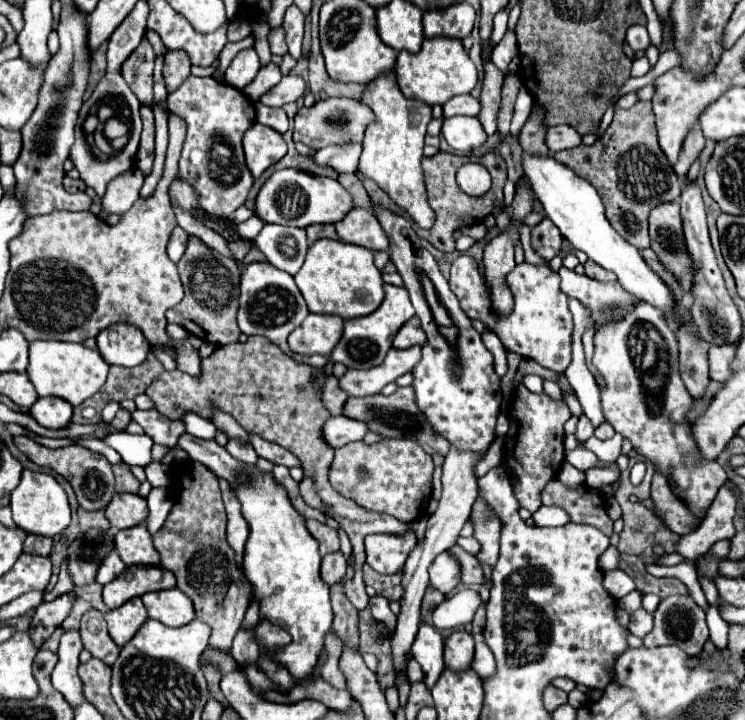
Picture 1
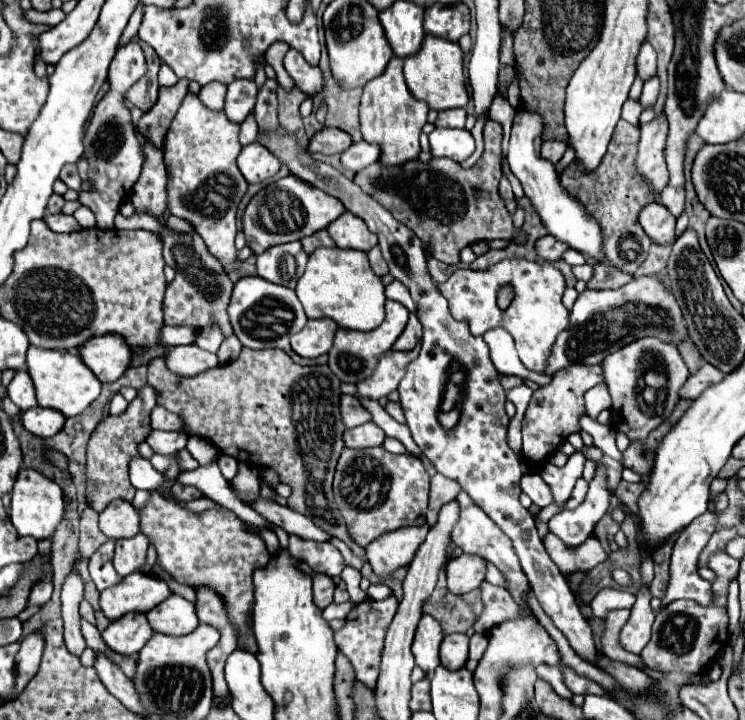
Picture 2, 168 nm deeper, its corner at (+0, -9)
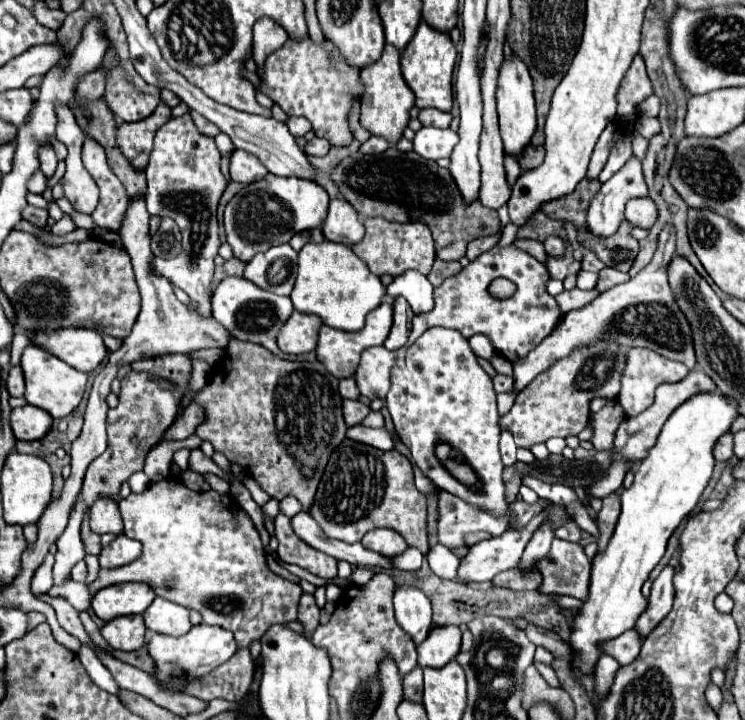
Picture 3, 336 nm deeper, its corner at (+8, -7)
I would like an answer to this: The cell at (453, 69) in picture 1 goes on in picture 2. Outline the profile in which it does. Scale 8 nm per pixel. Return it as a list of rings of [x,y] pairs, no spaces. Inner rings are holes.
[[[431,34],[425,36],[423,46],[417,54],[405,58],[405,82],[411,94],[429,104],[435,110],[447,108],[465,108],[469,102],[469,94],[463,78],[463,52],[457,42],[447,42],[443,38],[435,38]]]

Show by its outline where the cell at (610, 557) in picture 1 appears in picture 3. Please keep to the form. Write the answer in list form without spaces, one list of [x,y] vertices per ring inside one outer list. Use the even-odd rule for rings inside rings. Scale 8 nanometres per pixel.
[[[555,538],[549,554],[537,562],[537,568],[543,576],[543,584],[538,589],[541,592],[575,596],[583,602],[589,598],[591,560],[581,544]]]

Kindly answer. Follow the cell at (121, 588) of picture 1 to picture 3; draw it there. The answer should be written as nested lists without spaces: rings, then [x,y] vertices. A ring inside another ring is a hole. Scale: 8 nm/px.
[[[123,582],[101,588],[93,600],[91,608],[101,620],[111,620],[125,614],[143,614],[153,602],[155,592],[143,582]]]

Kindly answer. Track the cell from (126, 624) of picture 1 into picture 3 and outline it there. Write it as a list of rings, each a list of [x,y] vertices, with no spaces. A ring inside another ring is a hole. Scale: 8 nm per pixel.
[[[119,616],[109,620],[103,628],[101,628],[101,636],[107,640],[107,644],[113,650],[139,650],[145,646],[145,624],[143,624],[143,616]]]

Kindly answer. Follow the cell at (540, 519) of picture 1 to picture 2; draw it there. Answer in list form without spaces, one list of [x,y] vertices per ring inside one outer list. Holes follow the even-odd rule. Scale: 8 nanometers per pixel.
[[[599,468],[595,472],[593,482],[589,484],[585,502],[575,510],[563,510],[549,520],[549,530],[555,536],[559,536],[565,544],[569,546],[583,544],[593,534],[595,524],[609,510],[611,492],[605,488],[605,482],[607,482],[605,468]]]

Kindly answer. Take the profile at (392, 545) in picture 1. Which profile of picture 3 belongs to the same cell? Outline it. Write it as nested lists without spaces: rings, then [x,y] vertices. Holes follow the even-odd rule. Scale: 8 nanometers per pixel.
[[[375,528],[375,530],[369,530],[361,544],[365,548],[371,548],[373,552],[381,554],[381,556],[387,556],[387,558],[393,558],[393,556],[399,556],[403,554],[409,546],[405,542],[405,538],[395,532],[395,530],[387,530],[387,528]]]

